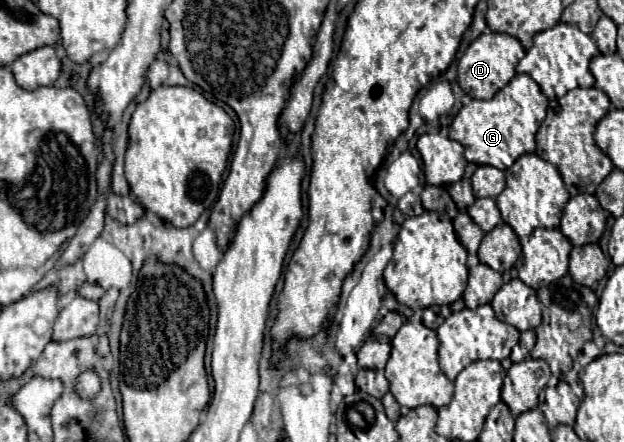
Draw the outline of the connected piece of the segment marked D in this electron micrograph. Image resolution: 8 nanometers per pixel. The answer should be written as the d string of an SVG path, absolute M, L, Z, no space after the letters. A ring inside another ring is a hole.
M484 32L466 48L464 56L458 60L458 84L470 98L488 100L516 76L514 68L522 58L524 58L524 48L514 36Z

